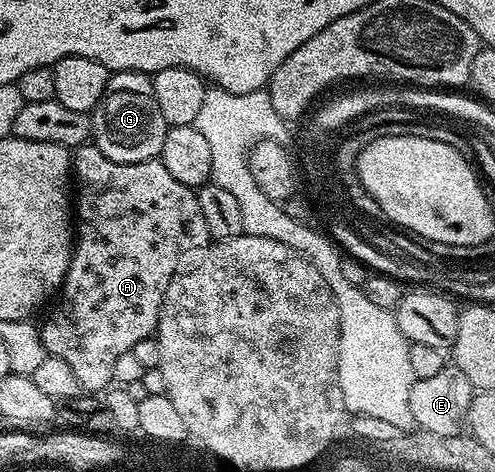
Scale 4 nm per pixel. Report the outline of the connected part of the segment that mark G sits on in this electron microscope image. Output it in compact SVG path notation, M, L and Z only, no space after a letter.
M114 72L109 78L109 88L93 108L91 120L92 144L97 145L99 151L107 155L107 159L111 159L116 165L143 163L160 158L163 139L169 126L163 119L163 111L159 111L150 74Z

